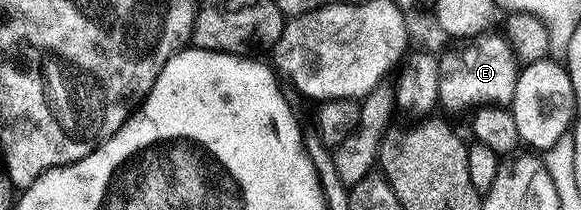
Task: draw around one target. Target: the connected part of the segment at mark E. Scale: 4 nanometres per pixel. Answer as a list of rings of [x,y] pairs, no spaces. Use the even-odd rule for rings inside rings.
[[[501,34],[475,35],[465,45],[454,45],[438,59],[440,69],[440,93],[438,102],[441,110],[466,111],[482,107],[509,108],[516,93],[519,64],[510,45]]]

